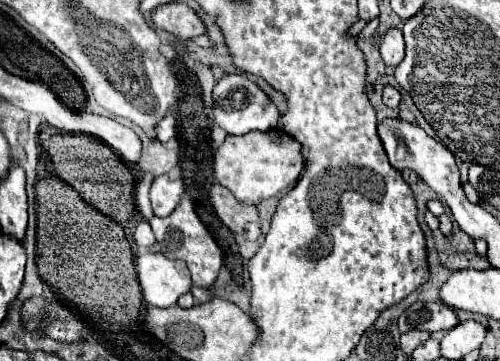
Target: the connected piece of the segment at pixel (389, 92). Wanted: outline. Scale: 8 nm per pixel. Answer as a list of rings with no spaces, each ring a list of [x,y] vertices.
[[[387,85],[387,87],[383,89],[383,103],[385,103],[387,107],[397,107],[397,105],[399,105],[399,101],[401,101],[399,91],[397,91],[395,87]]]

